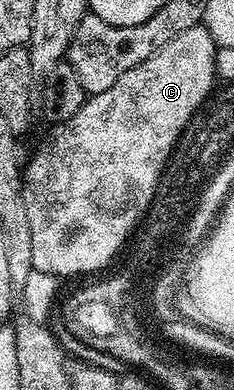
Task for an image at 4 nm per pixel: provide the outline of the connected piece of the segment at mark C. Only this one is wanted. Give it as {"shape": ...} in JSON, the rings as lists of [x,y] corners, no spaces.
{"shape":[[[204,24],[191,27],[191,31],[183,31],[183,35],[175,35],[175,39],[171,39],[171,43],[167,43],[162,49],[155,51],[155,55],[151,55],[151,59],[143,59],[143,63],[131,67],[131,71],[123,71],[123,75],[119,75],[119,79],[115,79],[115,83],[111,83],[111,87],[107,87],[107,91],[86,96],[83,107],[79,107],[79,111],[75,111],[75,115],[71,115],[71,119],[52,126],[53,130],[50,131],[49,138],[34,151],[30,161],[28,158],[23,169],[27,220],[31,222],[31,259],[34,270],[50,273],[51,276],[58,279],[65,279],[65,277],[77,279],[81,277],[77,269],[85,269],[89,275],[97,275],[102,272],[97,268],[97,265],[105,269],[101,261],[112,262],[116,258],[115,255],[124,247],[129,232],[131,232],[131,237],[134,230],[138,228],[139,222],[148,213],[149,206],[157,194],[157,186],[161,184],[161,176],[169,163],[173,150],[177,148],[177,141],[180,139],[181,133],[184,132],[201,106],[210,100],[211,94],[214,92],[213,81],[218,80],[218,48],[217,42],[213,40]]]}

